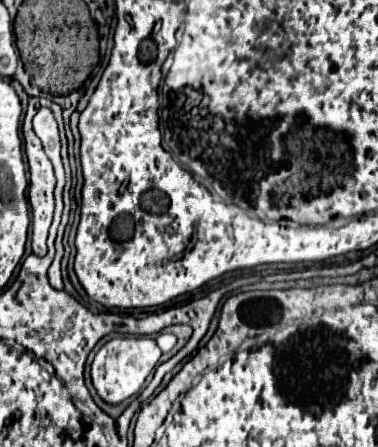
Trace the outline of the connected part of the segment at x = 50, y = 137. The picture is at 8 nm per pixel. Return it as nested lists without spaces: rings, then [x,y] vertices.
[[[41,107],[37,111],[37,115],[33,117],[33,129],[37,133],[37,137],[43,143],[43,149],[47,153],[47,157],[53,163],[55,169],[55,177],[57,177],[57,185],[55,185],[55,217],[61,215],[61,157],[59,157],[59,131],[57,131],[57,123],[53,119],[51,109]]]

